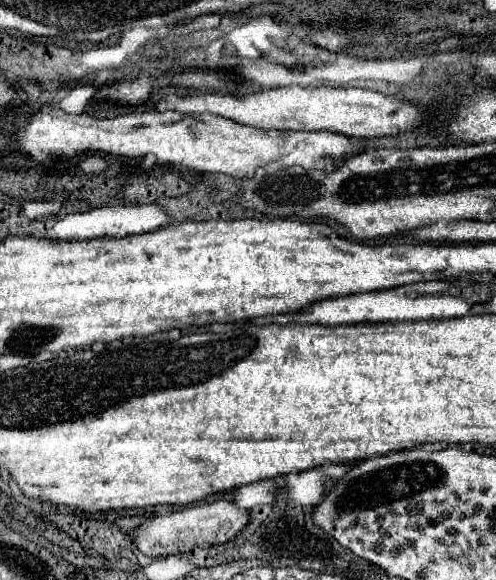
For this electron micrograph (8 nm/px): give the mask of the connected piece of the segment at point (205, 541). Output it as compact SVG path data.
M216 500L192 508L182 508L170 514L154 516L146 520L136 532L132 532L138 550L146 556L170 556L170 554L190 554L196 546L214 546L232 540L250 522L248 510L236 506L230 500Z

